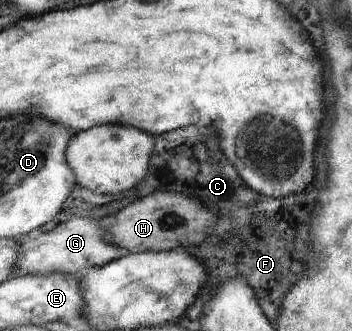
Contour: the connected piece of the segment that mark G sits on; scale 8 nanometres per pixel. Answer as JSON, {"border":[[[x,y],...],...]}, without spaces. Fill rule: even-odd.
{"border":[[[73,217],[67,223],[58,225],[51,232],[42,232],[37,238],[29,234],[18,240],[22,254],[18,254],[20,276],[51,276],[51,274],[75,275],[81,270],[106,266],[121,257],[117,246],[108,243],[105,230],[98,220]]]}

